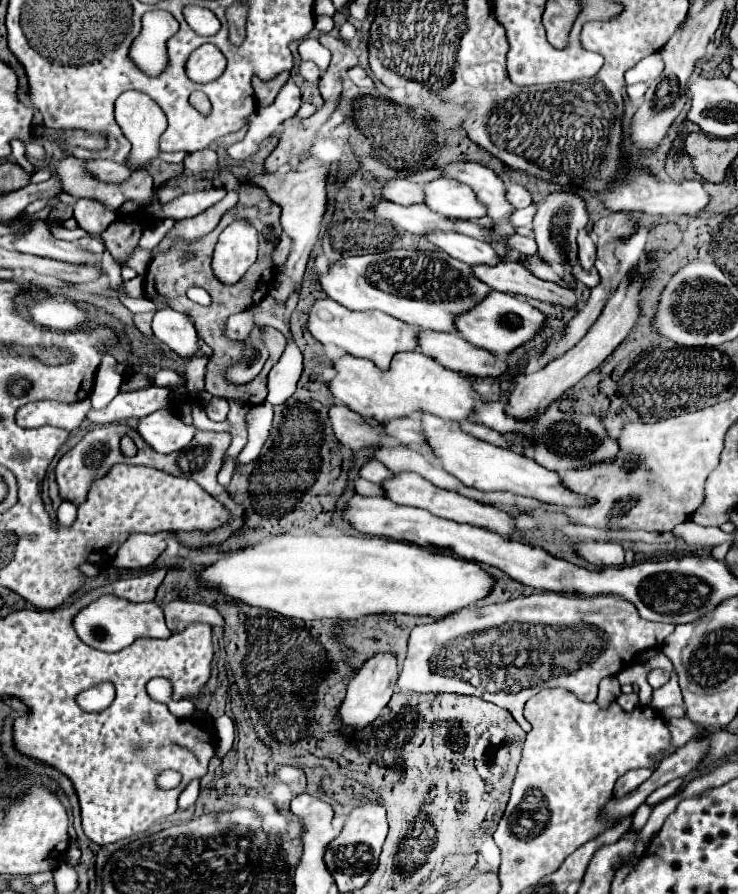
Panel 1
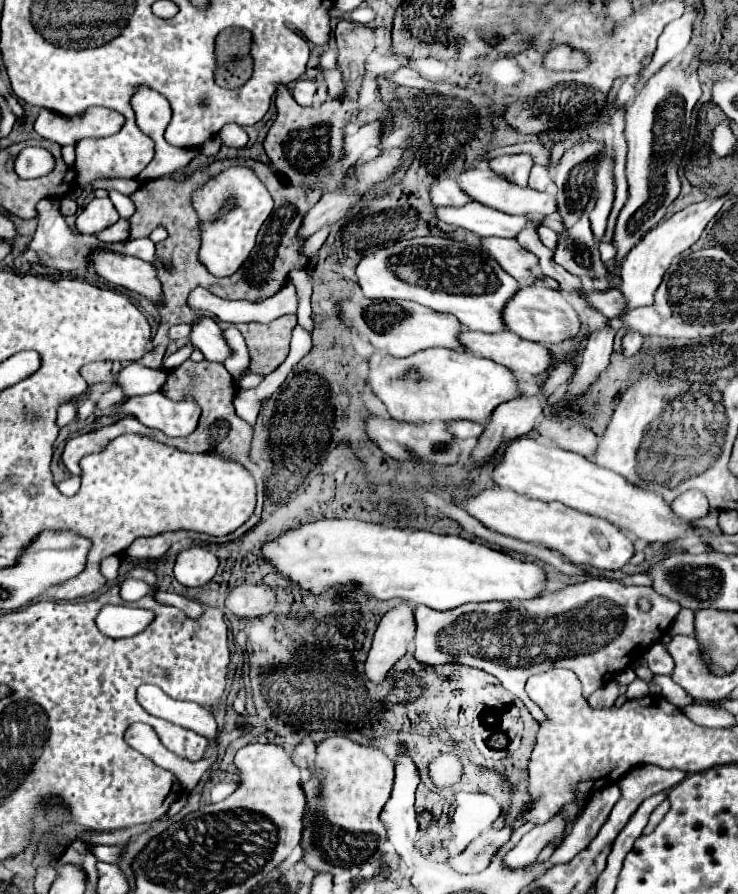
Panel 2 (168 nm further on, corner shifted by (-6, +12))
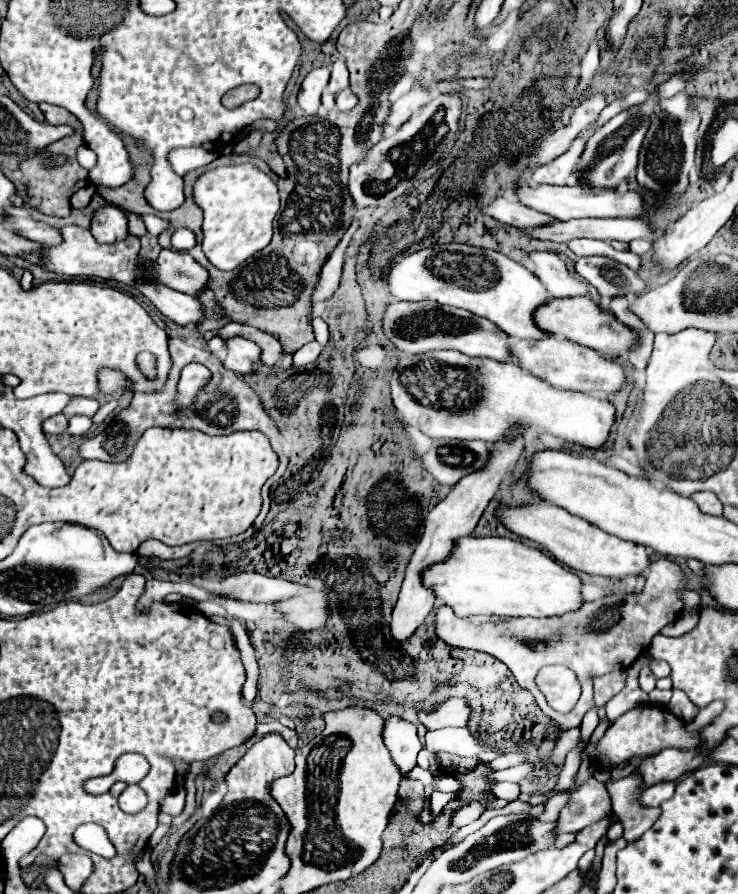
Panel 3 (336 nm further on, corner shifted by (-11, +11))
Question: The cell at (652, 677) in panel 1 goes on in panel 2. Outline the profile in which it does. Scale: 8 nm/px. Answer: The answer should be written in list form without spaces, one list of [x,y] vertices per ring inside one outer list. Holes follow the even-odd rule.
[[[653,643],[647,651],[645,651],[645,661],[647,667],[655,673],[655,675],[671,675],[673,671],[673,657],[665,651],[665,647],[661,643]]]

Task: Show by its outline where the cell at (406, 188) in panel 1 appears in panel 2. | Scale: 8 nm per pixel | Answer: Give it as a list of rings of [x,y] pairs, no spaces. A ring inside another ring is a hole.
[[[435,179],[429,187],[429,199],[433,205],[465,205],[469,199],[453,179]]]

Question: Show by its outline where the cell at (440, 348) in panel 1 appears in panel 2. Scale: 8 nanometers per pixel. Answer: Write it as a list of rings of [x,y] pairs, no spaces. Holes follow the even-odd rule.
[[[461,331],[459,343],[463,343],[463,347],[473,355],[493,359],[495,363],[507,367],[517,375],[539,375],[545,369],[549,369],[551,363],[549,351],[543,345],[525,341],[509,331],[501,333]]]

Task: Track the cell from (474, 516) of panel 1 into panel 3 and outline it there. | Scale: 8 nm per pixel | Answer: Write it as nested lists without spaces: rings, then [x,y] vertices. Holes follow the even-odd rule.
[[[548,502],[520,506],[520,508],[504,508],[498,512],[498,518],[508,530],[512,530],[522,538],[542,544],[556,560],[570,566],[572,570],[606,576],[606,578],[624,578],[632,574],[642,576],[650,566],[650,558],[644,546],[620,540],[618,536],[612,536],[596,528],[594,524],[588,524],[588,520],[580,516],[572,516],[568,510]]]

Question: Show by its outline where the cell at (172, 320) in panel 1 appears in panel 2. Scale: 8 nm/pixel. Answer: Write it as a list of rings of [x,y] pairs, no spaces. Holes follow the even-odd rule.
[[[199,317],[191,323],[189,343],[197,347],[207,361],[223,363],[225,357],[229,355],[229,347],[225,345],[223,331],[217,327],[217,323],[211,317]]]

